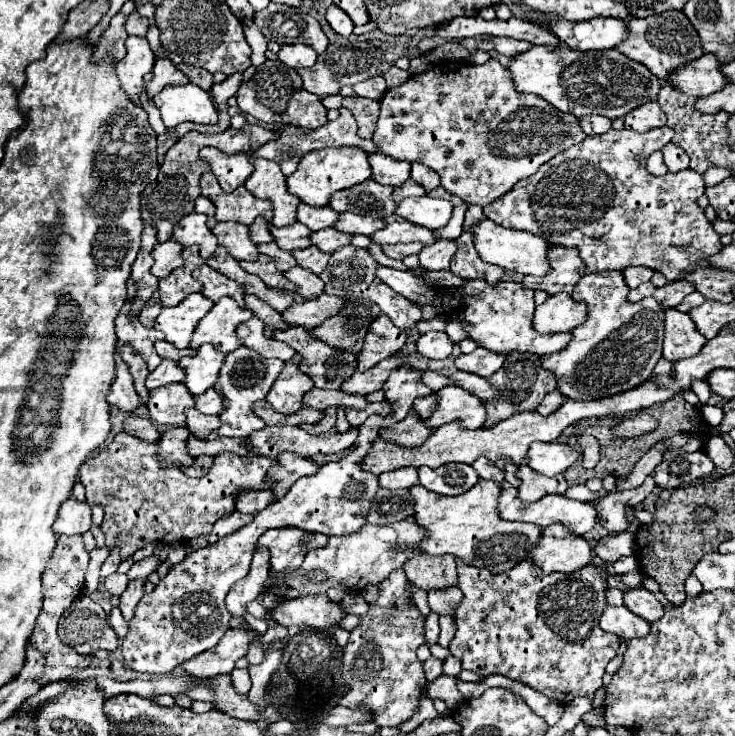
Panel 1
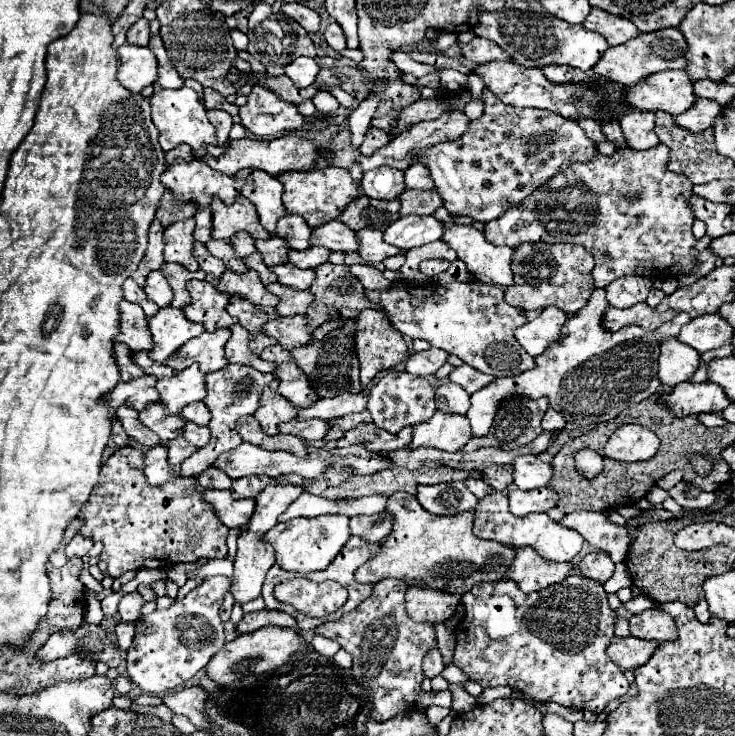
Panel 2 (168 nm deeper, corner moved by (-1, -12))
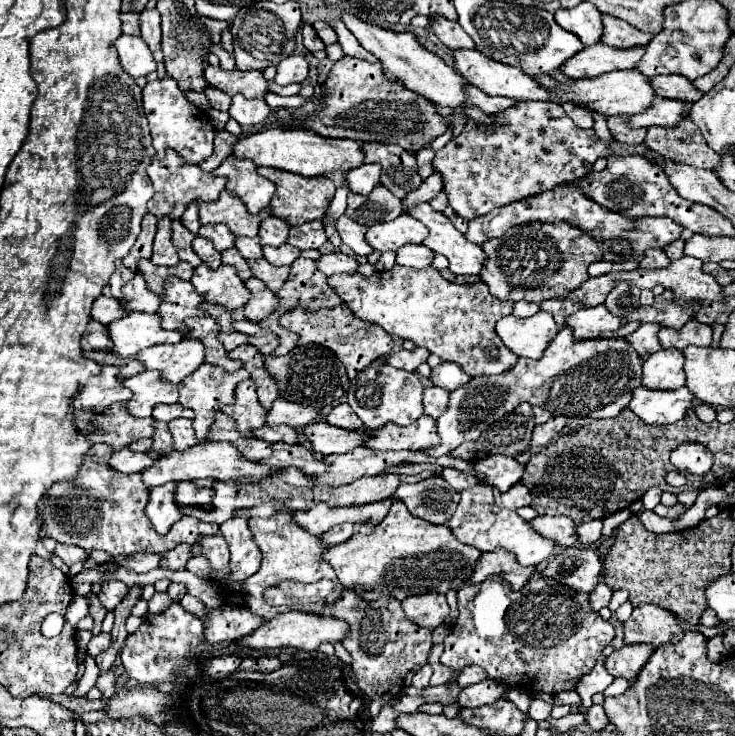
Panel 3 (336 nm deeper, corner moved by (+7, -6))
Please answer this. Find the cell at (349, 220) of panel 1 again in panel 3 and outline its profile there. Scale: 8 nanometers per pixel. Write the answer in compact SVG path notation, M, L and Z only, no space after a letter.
M322 220L306 222L306 224L302 224L302 226L292 226L290 238L288 238L288 244L296 246L296 248L300 248L300 250L320 248L324 242L328 242L328 238L326 238Z

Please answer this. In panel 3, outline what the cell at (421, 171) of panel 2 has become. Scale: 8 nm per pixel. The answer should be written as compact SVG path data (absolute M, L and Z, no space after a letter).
M420 150L420 152L416 152L418 172L420 172L422 178L428 178L432 174L432 158L434 158L432 150Z

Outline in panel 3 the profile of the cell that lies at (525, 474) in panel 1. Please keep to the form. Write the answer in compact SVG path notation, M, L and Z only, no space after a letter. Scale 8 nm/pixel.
M518 482L516 486L512 486L508 492L500 492L494 490L494 498L496 498L496 508L510 508L510 510L518 510L522 506L530 506L532 504L532 494L528 490L528 486L524 486L522 482Z

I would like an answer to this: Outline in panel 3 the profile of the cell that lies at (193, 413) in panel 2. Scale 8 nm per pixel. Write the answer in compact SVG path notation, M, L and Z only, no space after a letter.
M178 402L176 404L160 404L160 406L154 406L152 416L156 420L162 420L162 422L170 422L174 418L194 418L192 410L182 408Z

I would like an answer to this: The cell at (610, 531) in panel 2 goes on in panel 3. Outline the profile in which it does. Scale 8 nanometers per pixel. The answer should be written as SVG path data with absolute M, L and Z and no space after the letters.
M536 516L532 520L532 526L546 538L554 540L560 546L576 546L578 534L576 534L576 522L568 516Z

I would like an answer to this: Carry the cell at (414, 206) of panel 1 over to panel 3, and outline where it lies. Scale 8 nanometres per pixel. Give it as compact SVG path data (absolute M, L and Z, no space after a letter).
M400 214L400 218L390 222L380 222L368 228L366 232L368 244L372 244L372 248L380 252L386 250L396 252L406 244L422 244L426 236L428 236L428 228L410 214Z

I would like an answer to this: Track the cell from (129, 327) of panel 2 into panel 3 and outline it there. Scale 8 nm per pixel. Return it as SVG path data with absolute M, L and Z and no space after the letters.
M108 292L100 294L100 296L96 298L94 306L92 306L92 318L98 320L98 322L104 324L104 326L108 326L108 324L110 324L112 320L116 320L116 318L122 318L124 314L128 314L124 302L120 302L118 298L114 298L114 296L108 294Z

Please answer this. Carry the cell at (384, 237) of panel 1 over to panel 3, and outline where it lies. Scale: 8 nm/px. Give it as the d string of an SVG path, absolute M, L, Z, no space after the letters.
M340 216L338 222L336 222L336 230L340 232L340 238L342 238L342 244L350 246L356 254L360 256L368 256L372 254L372 246L366 242L364 234L366 234L366 226L360 226L358 222L350 220L348 216Z

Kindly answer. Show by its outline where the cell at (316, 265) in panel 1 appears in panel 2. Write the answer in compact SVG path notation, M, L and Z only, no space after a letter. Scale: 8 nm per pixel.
M278 264L278 266L272 266L270 270L278 276L278 284L290 286L294 290L306 290L308 284L312 284L314 280L312 270L300 270L292 264Z

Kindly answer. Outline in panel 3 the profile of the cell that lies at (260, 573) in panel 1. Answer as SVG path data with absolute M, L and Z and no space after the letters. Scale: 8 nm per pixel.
M232 518L220 526L220 534L230 548L230 582L242 582L260 568L260 548L256 546L246 518Z

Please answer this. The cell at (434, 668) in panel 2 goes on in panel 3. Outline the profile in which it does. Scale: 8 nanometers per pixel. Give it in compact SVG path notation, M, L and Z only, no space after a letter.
M424 664L424 666L416 672L416 676L412 678L412 686L416 686L416 688L426 688L430 676L432 676L432 666L430 666L430 664Z

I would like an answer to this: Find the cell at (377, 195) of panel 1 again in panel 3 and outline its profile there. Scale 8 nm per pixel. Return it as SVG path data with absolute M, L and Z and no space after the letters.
M376 186L368 196L348 194L346 216L364 226L374 226L378 222L394 220L402 214L402 202L388 188Z

